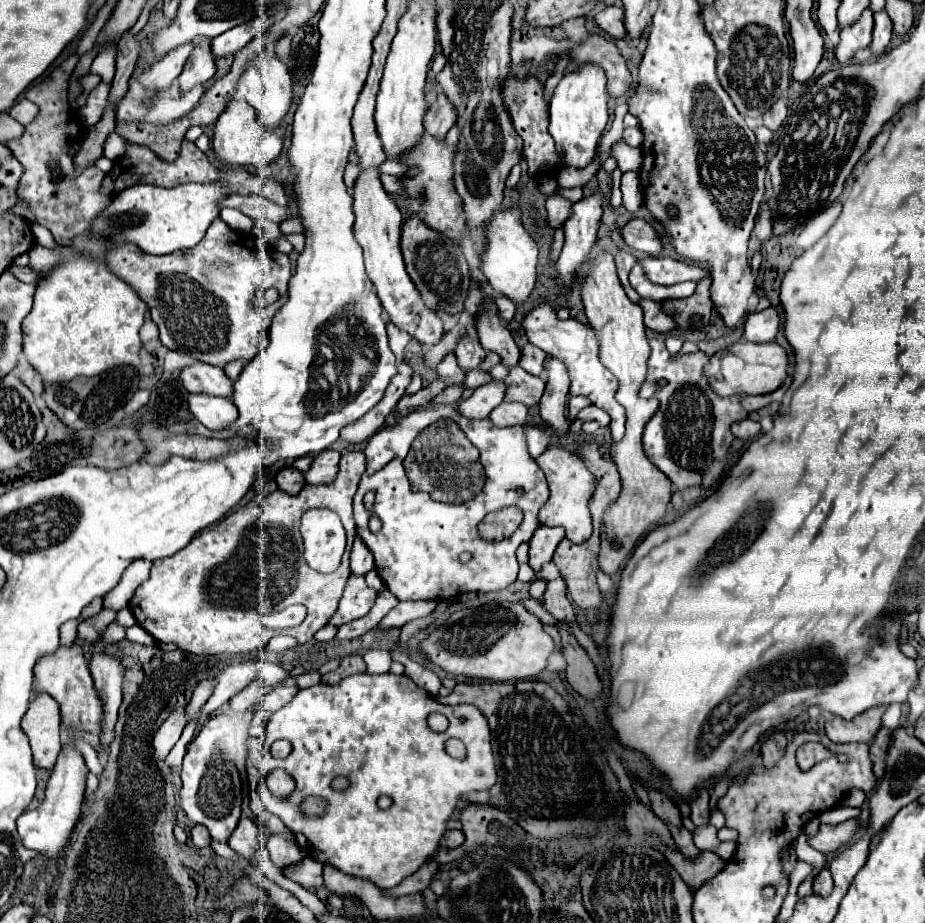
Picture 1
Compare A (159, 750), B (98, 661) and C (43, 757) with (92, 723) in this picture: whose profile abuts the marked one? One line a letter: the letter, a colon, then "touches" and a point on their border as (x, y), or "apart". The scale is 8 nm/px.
A: apart
B: touches (97, 695)
C: touches (56, 702)

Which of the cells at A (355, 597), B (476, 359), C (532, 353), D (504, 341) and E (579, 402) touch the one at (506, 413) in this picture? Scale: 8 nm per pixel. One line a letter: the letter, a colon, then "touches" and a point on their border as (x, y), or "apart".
A: apart
B: apart
C: apart
D: apart
E: apart

